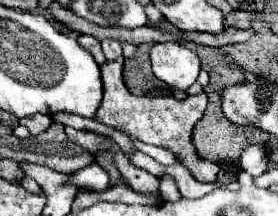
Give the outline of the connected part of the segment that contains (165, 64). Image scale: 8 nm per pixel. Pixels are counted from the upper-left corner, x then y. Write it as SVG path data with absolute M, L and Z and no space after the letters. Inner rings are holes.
M173 41L155 43L151 49L151 65L157 79L181 91L187 91L201 71L199 57L191 49Z

